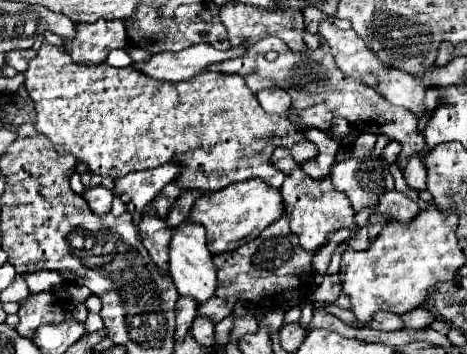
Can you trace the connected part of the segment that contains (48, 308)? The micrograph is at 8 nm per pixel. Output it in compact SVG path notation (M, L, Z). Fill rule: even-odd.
M52 292L30 294L24 302L20 302L20 321L16 330L20 336L32 338L40 324L64 321L66 311L64 301L59 301Z

